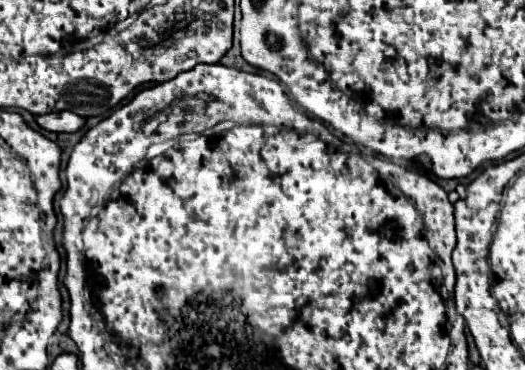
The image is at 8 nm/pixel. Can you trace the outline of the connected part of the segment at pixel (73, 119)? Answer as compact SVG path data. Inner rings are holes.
M66 110L66 112L54 112L54 114L42 114L36 116L36 124L50 132L76 132L82 128L84 118L78 114Z

